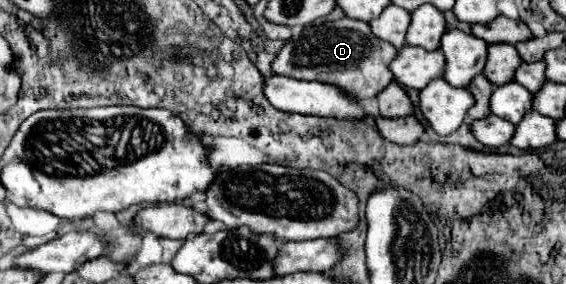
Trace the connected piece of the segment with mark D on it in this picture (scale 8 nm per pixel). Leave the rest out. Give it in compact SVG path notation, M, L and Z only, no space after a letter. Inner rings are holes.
M341 18L333 22L323 24L309 24L303 28L303 32L291 40L285 42L281 52L277 54L273 62L273 70L281 76L297 78L297 80L319 80L327 84L337 84L343 92L357 96L357 98L375 98L379 92L383 92L395 78L391 78L391 70L387 70L387 64L399 54L399 50L393 44L387 44L385 40L379 40L373 36L371 26L363 20L351 20Z

